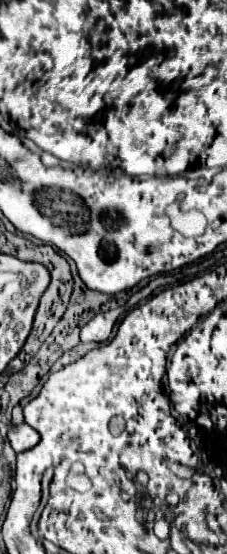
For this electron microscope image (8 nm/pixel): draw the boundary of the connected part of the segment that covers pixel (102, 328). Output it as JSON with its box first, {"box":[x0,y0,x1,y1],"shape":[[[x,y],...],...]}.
{"box":[80,309,124,341],"shape":[[[112,309],[112,311],[104,311],[98,313],[94,319],[90,319],[82,331],[80,331],[80,339],[82,341],[106,341],[112,335],[112,329],[120,317],[124,309]]]}

